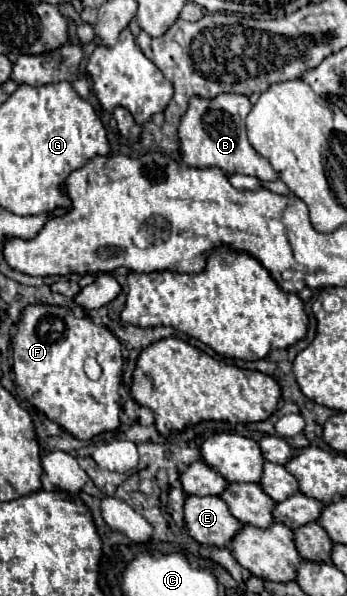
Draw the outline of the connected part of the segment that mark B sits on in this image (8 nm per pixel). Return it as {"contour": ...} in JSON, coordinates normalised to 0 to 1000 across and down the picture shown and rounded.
{"contour":[[[634,158],[611,168],[553,164],[542,188],[524,195],[513,215],[530,272],[559,282],[628,279],[663,292],[720,292],[738,295],[749,305],[801,302],[801,289],[761,265],[749,265],[715,238],[709,195],[720,191],[720,185],[726,178],[715,164],[692,158]]]}

